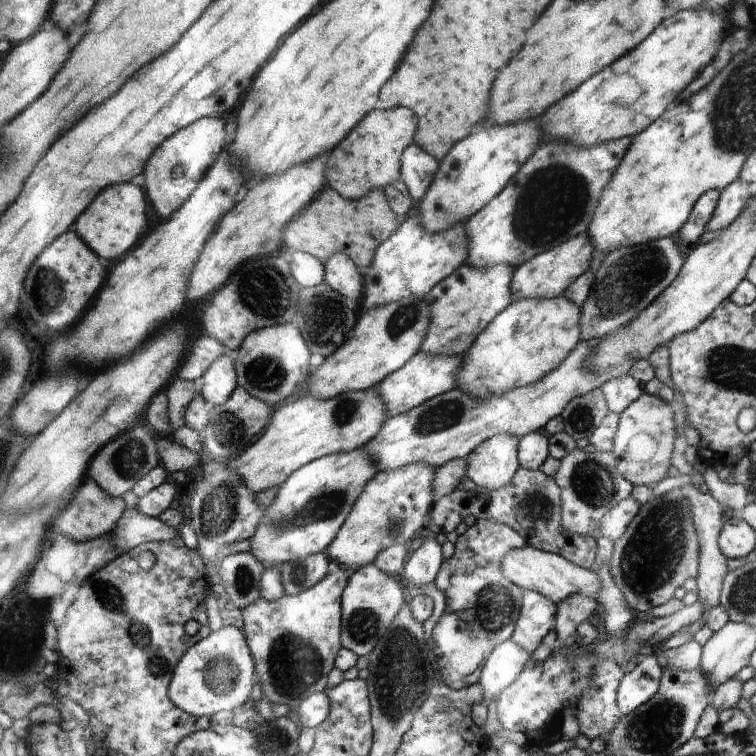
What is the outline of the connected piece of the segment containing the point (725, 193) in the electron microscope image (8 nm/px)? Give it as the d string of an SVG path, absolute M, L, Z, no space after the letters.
M739 178L721 190L719 204L711 222L708 223L707 232L717 232L728 228L744 210L746 202L753 197L754 186L742 182Z

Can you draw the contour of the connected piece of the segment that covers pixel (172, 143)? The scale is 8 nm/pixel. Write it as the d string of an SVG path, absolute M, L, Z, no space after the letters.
M222 117L204 118L200 122L195 122L183 128L172 136L171 139L166 140L159 150L152 156L146 168L146 176L148 176L148 196L152 198L153 205L158 208L158 212L164 218L172 218L172 215L177 213L180 208L184 206L191 199L192 194L200 188L200 184L204 182L204 178L208 176L208 172L212 170L220 155L226 150L230 143L228 142L228 124L222 120Z

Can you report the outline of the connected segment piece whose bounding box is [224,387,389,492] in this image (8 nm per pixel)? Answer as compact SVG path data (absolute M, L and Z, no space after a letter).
M374 387L368 390L345 392L335 399L320 402L310 396L293 398L280 406L272 415L268 432L260 436L244 456L226 462L226 470L238 472L240 480L252 488L252 492L262 492L280 486L300 467L329 454L342 454L364 448L382 430L387 422L388 407Z

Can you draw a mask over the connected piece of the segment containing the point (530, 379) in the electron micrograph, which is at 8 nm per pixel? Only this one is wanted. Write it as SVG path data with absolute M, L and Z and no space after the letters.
M564 295L518 300L510 304L464 353L463 366L456 376L457 387L472 398L487 399L538 383L575 350L582 338L582 316L581 308Z

